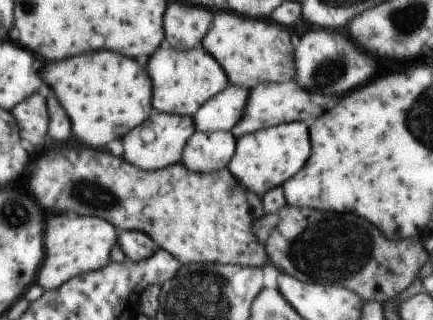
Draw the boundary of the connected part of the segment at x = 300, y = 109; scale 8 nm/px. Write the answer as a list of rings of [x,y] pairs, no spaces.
[[[295,78],[283,83],[262,83],[249,90],[242,118],[230,131],[236,138],[256,131],[275,127],[279,124],[304,121],[310,116],[320,116],[322,108],[310,101],[309,92],[295,81]]]

